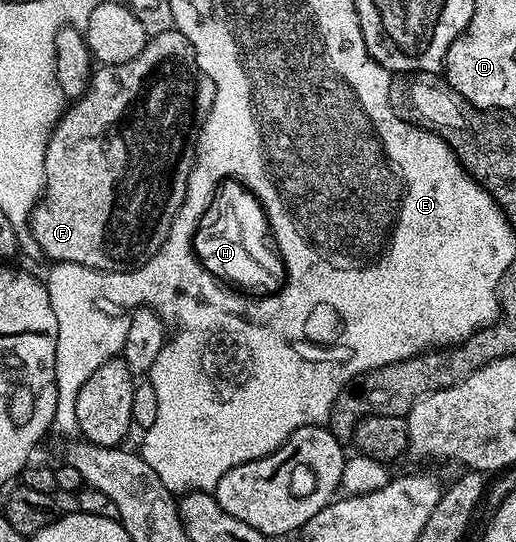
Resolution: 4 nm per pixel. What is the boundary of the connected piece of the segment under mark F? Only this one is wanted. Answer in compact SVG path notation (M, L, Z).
M177 29L147 38L144 49L140 49L140 53L132 57L132 61L99 66L91 74L86 90L62 111L46 141L46 156L44 157L46 190L44 198L34 208L28 220L28 226L34 230L34 239L38 242L39 249L50 259L59 259L62 263L75 263L76 266L86 271L132 271L159 254L170 232L172 221L186 196L188 177L196 162L198 138L204 121L210 116L213 104L212 81L200 69L196 61L196 53L188 37L184 37L184 33L180 33Z

